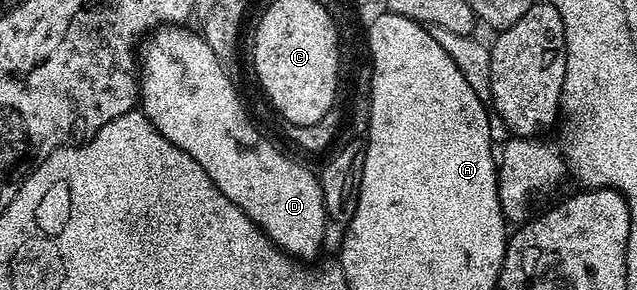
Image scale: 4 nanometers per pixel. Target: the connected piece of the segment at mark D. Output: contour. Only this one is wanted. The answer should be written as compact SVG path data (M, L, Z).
M184 25L160 27L144 39L139 50L139 109L148 116L151 124L175 148L187 152L211 176L211 180L244 214L259 226L273 245L297 260L313 258L321 250L325 238L327 215L321 191L321 180L305 166L292 162L281 150L276 150L257 131L249 119L235 82L228 78L222 64L200 33L185 30Z

